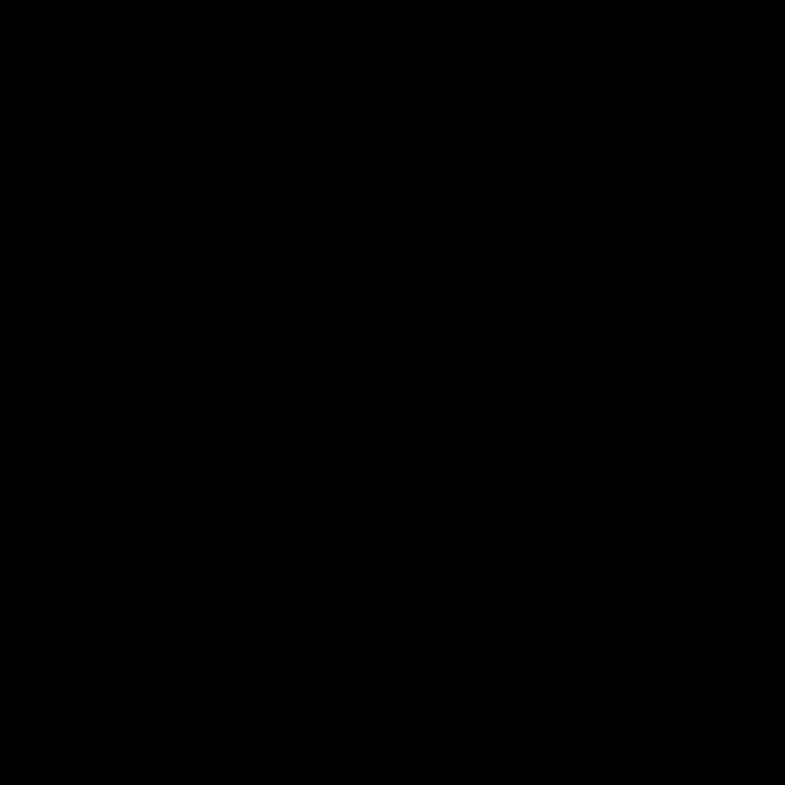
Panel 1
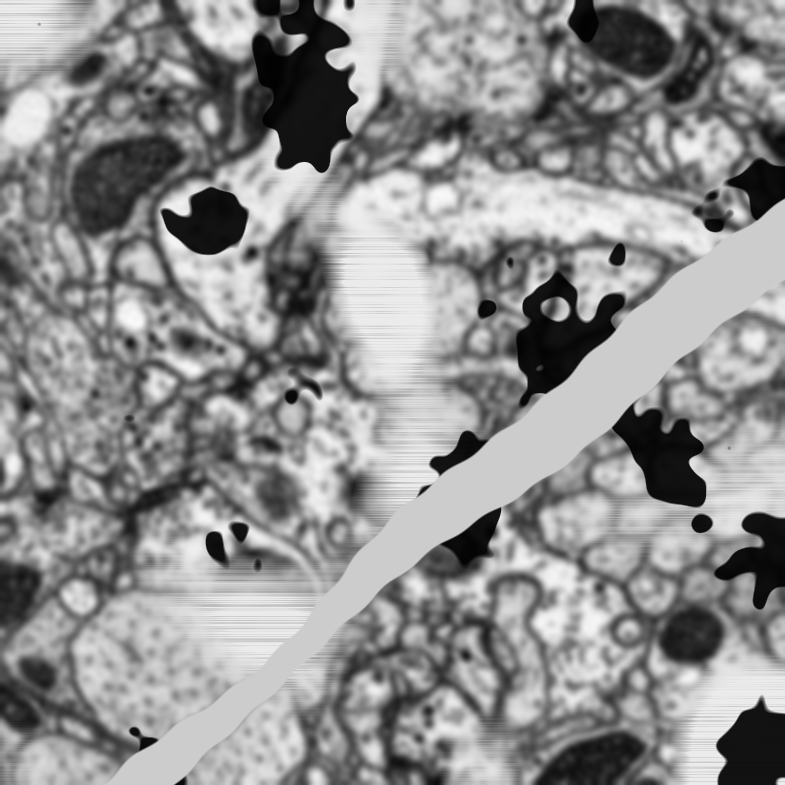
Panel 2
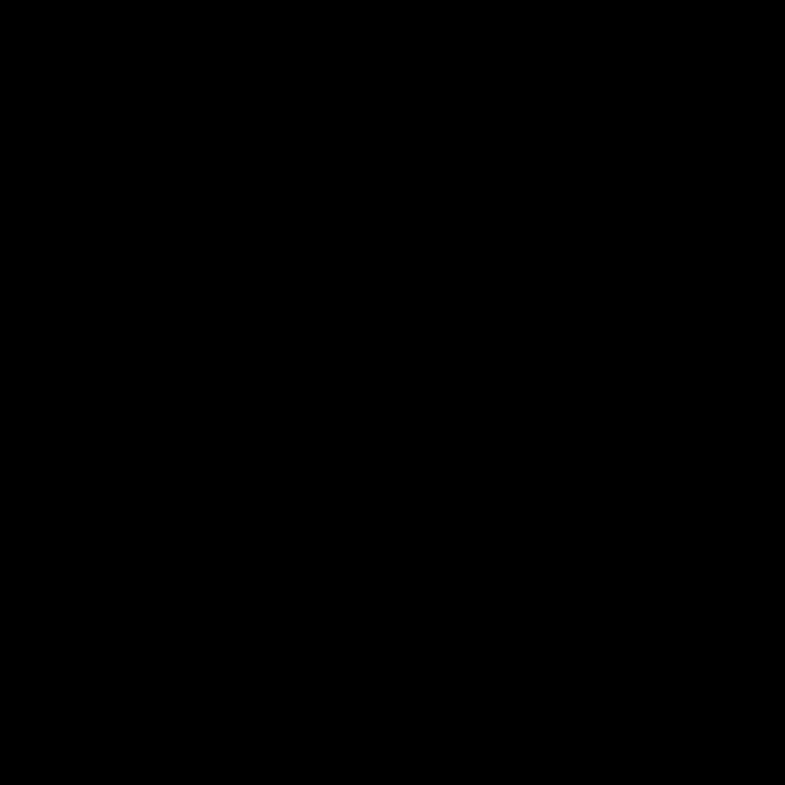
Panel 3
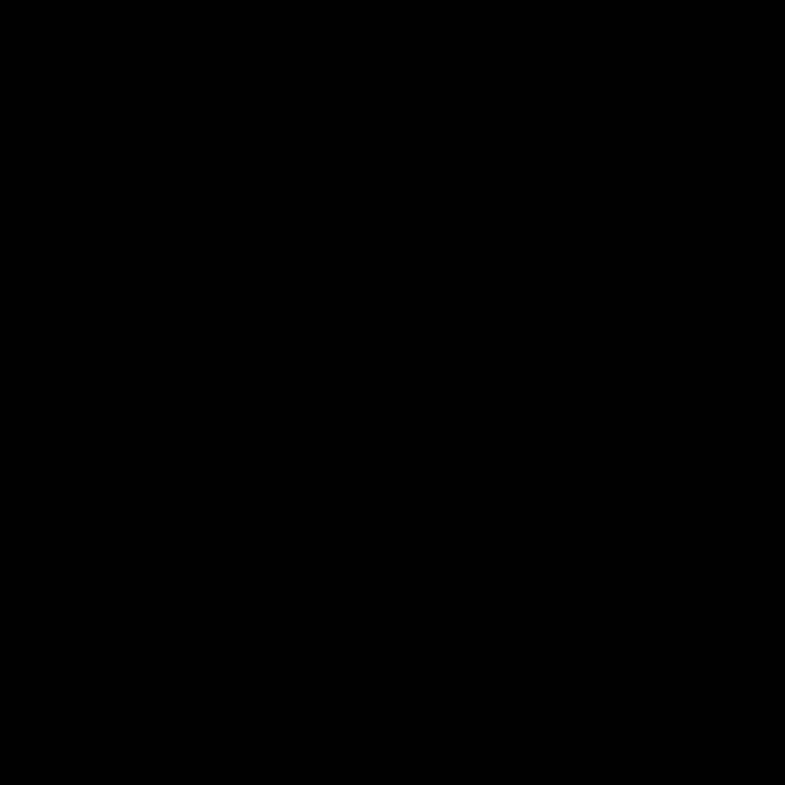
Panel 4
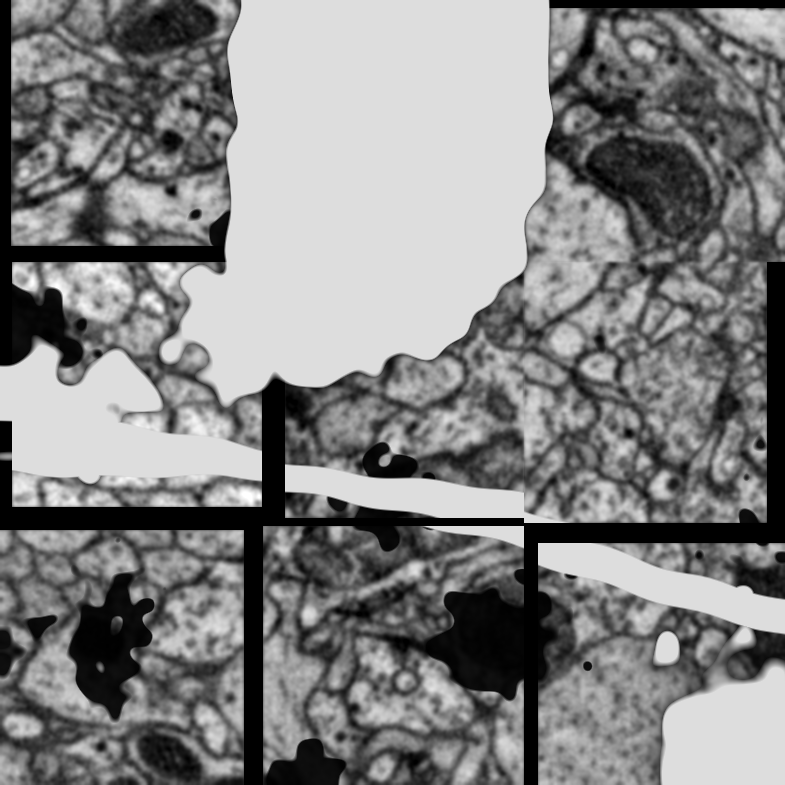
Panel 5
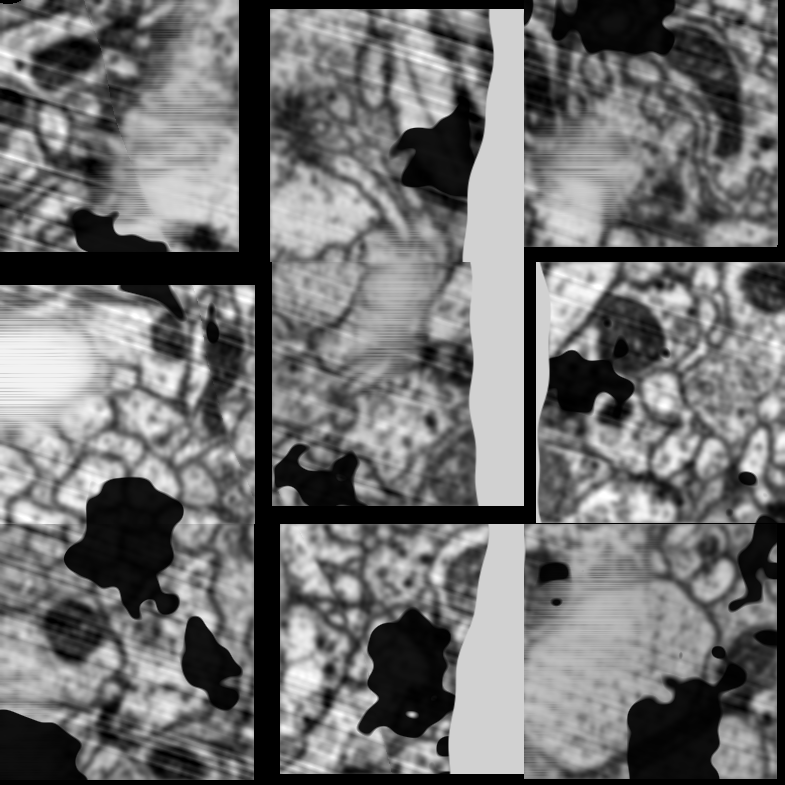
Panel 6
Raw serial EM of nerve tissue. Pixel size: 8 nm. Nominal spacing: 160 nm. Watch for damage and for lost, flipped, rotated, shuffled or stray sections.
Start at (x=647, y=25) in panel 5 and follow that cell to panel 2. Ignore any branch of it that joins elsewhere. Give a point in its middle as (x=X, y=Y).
(x=154, y=12)

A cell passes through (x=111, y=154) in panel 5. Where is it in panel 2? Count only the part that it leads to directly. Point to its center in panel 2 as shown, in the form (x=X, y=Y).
(x=655, y=122)

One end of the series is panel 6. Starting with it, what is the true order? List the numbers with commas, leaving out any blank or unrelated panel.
6, 2, 5

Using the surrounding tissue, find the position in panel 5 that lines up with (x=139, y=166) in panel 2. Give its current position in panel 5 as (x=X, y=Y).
(x=633, y=180)

